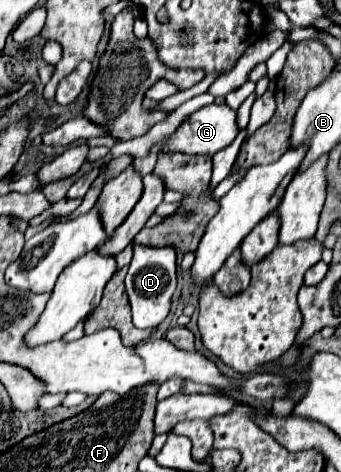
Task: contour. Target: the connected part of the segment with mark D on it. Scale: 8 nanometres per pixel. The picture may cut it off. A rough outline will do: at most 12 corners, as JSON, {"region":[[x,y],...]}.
{"region":[[134,247],[132,323],[158,327],[176,291],[176,249]]}

